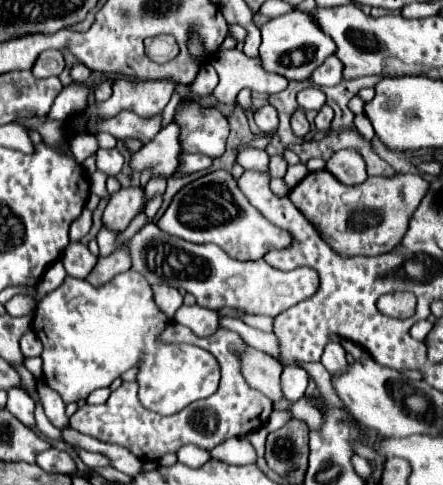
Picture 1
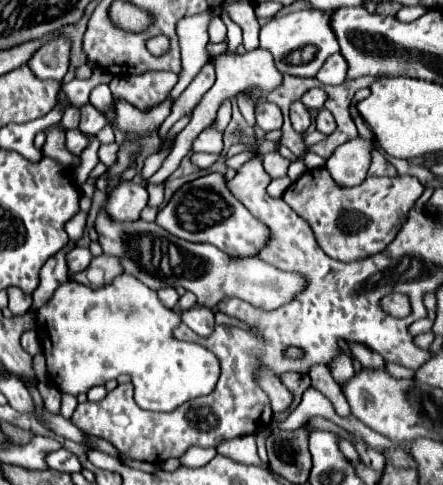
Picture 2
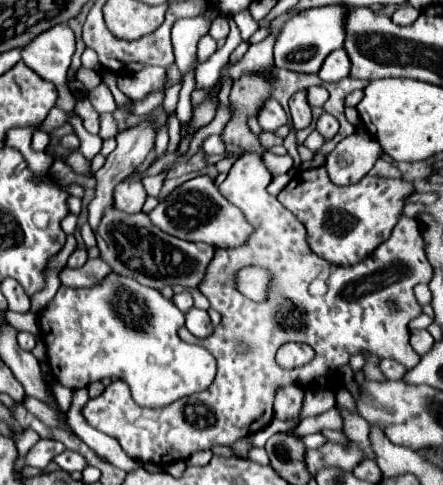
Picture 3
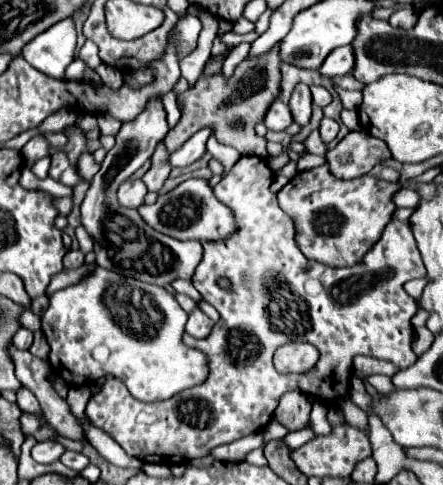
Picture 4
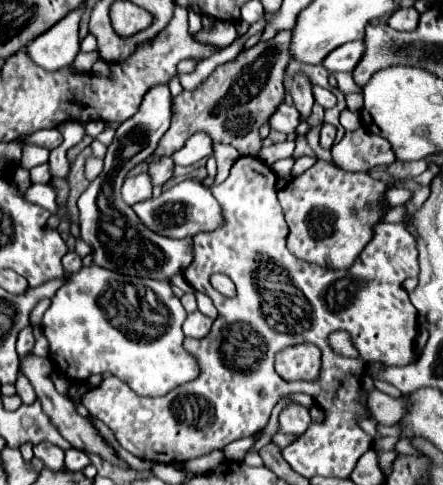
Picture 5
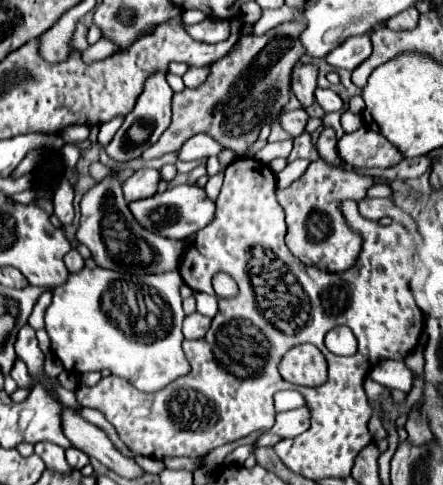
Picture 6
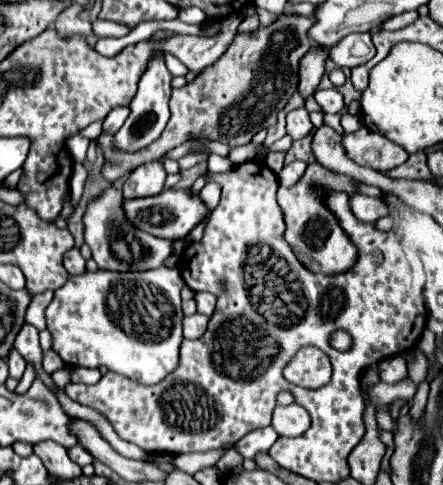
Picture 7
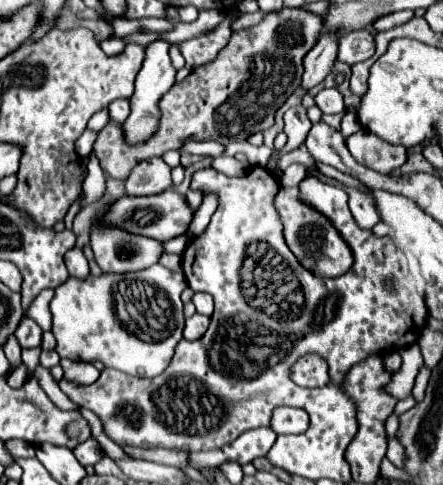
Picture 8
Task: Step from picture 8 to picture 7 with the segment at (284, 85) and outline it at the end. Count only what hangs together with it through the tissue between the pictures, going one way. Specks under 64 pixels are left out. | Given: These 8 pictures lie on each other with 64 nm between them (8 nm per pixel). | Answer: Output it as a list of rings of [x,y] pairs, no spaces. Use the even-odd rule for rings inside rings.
[[[280,16],[268,28],[258,28],[252,34],[236,34],[234,42],[224,56],[216,60],[216,64],[200,72],[194,82],[172,92],[172,116],[156,142],[140,152],[130,154],[116,150],[112,146],[112,136],[100,136],[104,154],[108,158],[108,164],[102,168],[104,178],[114,182],[148,160],[160,160],[168,150],[192,138],[210,138],[236,148],[248,144],[258,130],[276,124],[276,114],[296,92],[300,58],[312,48],[312,42],[306,36],[310,26],[310,18]]]

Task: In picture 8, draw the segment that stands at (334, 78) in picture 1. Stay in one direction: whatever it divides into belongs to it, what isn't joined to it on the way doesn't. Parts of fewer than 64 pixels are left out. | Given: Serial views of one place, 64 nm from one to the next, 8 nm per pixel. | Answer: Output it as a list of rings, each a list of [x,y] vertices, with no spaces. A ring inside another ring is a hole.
[[[368,30],[348,32],[338,40],[338,56],[336,60],[354,66],[356,62],[368,60],[374,54],[374,38]]]

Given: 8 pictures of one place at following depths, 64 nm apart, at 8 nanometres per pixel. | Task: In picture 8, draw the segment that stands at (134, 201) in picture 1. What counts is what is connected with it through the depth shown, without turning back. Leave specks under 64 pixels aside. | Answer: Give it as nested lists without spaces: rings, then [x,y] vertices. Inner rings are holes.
[[[150,158],[140,162],[126,180],[128,196],[152,196],[172,186],[170,168],[162,158]]]

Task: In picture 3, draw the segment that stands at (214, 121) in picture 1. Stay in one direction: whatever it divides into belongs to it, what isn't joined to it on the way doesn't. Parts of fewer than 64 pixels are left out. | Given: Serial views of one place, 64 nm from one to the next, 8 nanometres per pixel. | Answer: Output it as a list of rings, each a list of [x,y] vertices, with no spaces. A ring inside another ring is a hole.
[[[208,136],[204,142],[202,142],[202,152],[206,154],[224,154],[224,142],[220,136]]]

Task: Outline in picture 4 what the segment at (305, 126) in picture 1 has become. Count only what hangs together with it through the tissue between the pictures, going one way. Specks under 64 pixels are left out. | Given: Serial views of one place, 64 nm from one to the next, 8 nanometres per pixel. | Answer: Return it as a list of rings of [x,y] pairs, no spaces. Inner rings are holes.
[[[298,84],[290,98],[290,112],[294,122],[300,126],[306,126],[310,122],[310,110],[312,110],[310,88],[306,84]]]

